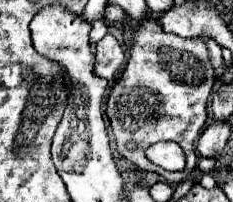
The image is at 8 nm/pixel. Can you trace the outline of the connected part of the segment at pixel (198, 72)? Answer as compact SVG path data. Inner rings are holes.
M151 18L135 30L133 50L125 70L127 78L119 78L107 100L107 116L111 120L119 154L131 160L137 168L157 172L167 180L177 180L177 184L187 180L197 166L195 140L205 126L205 108L209 94L215 86L215 68L211 66L207 46L199 40L167 34ZM131 140L137 144L135 150L127 148ZM161 140L177 142L183 148L187 156L187 166L181 172L167 172L161 166L155 166L145 156L145 150Z

